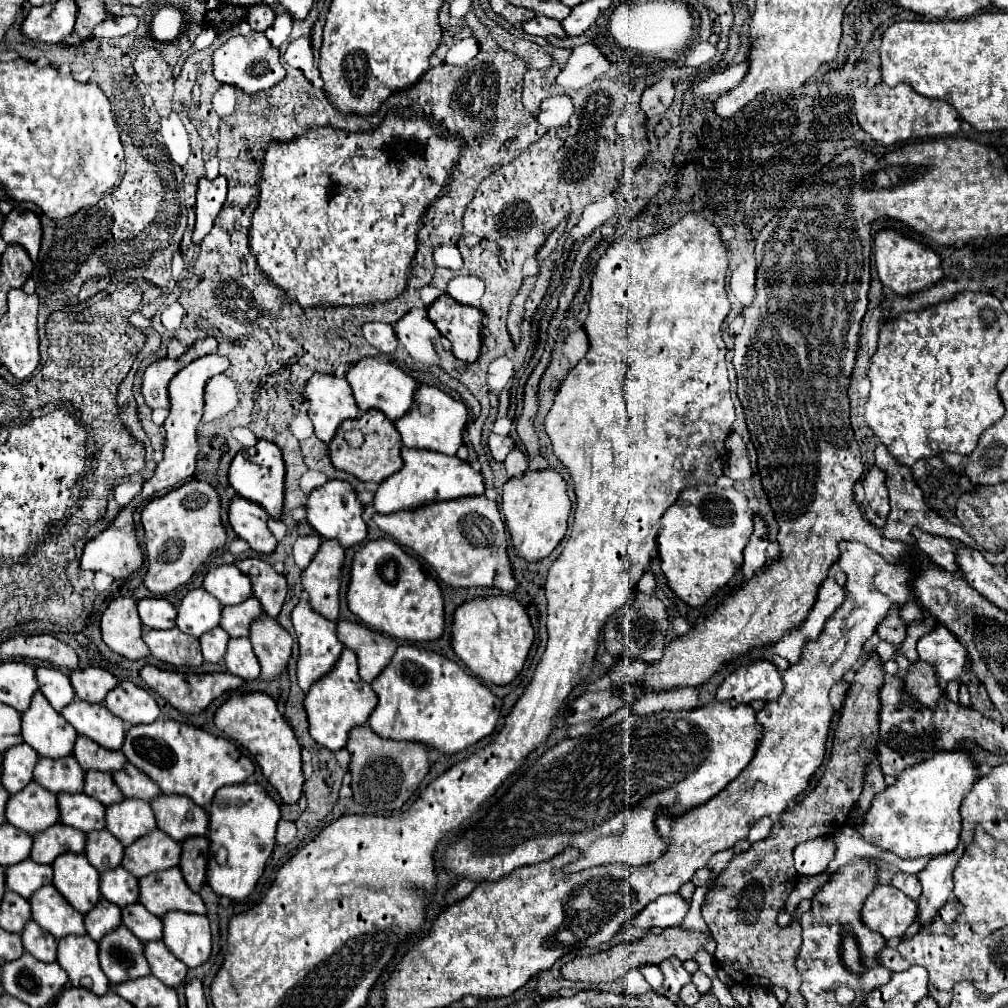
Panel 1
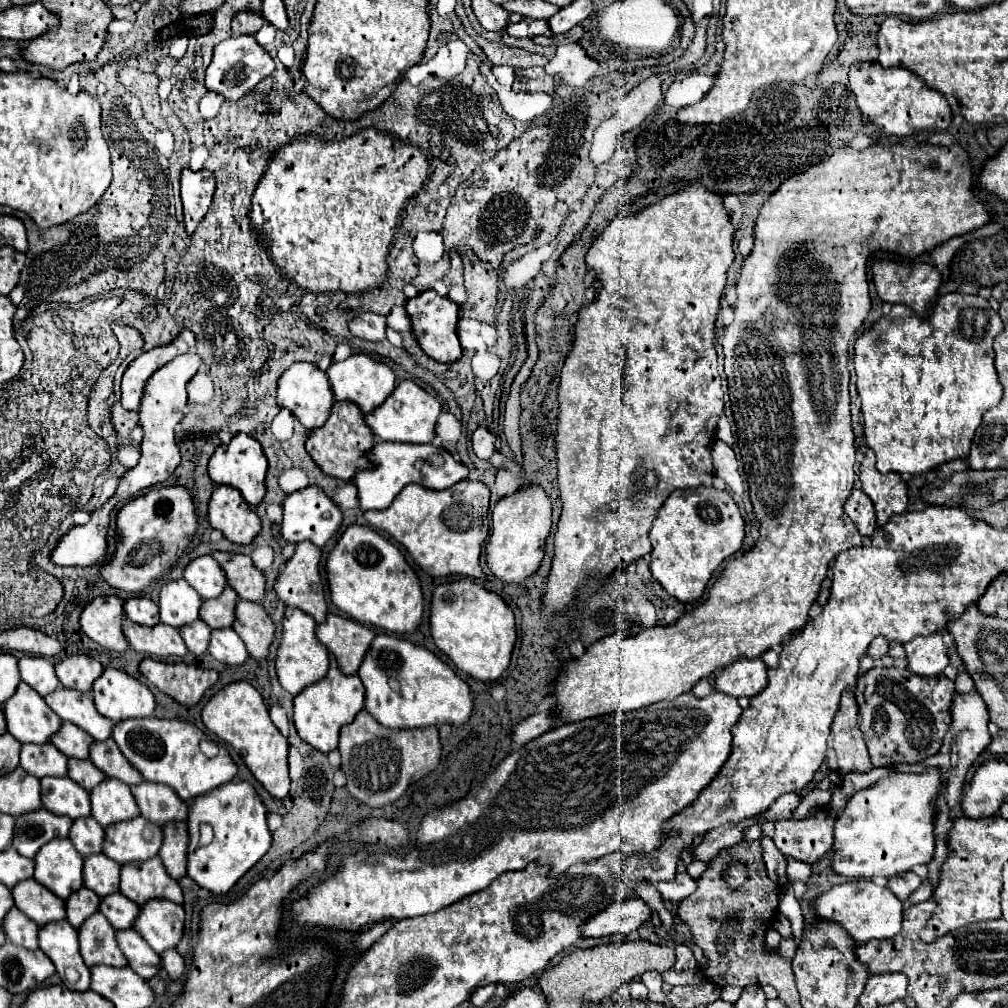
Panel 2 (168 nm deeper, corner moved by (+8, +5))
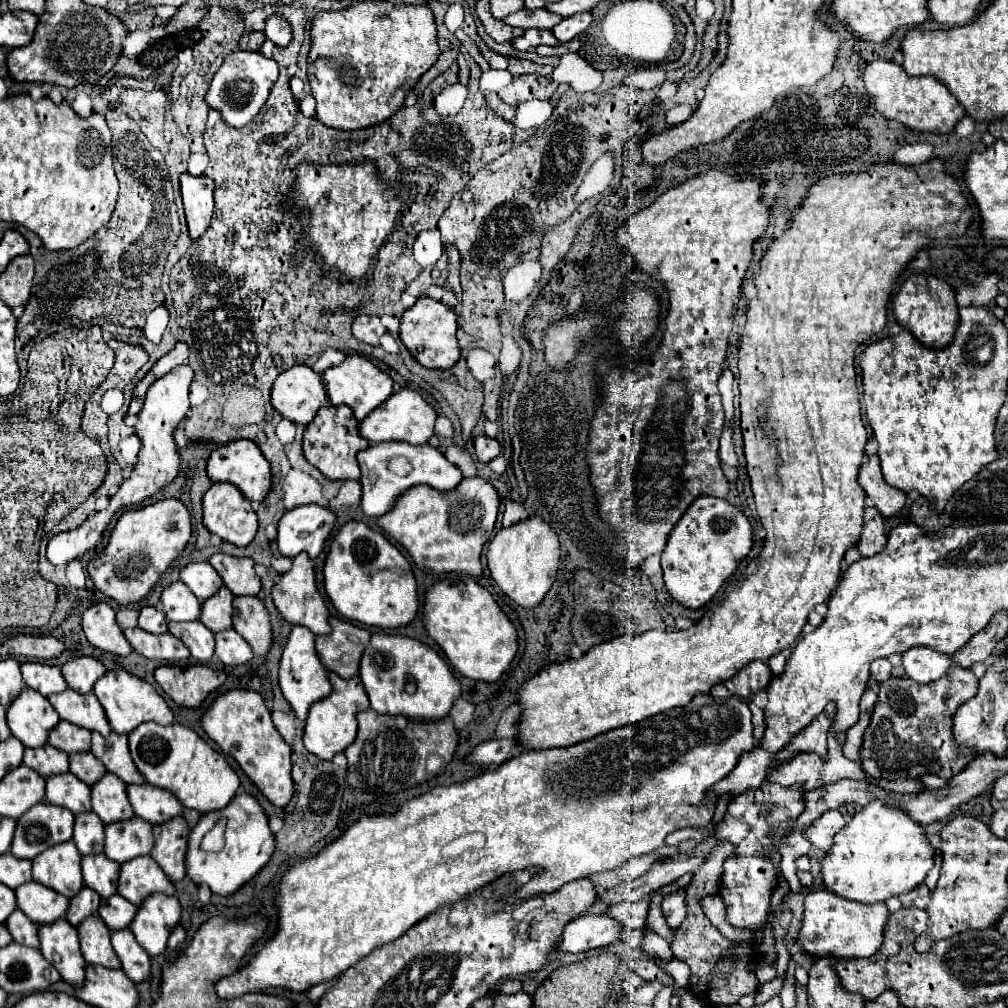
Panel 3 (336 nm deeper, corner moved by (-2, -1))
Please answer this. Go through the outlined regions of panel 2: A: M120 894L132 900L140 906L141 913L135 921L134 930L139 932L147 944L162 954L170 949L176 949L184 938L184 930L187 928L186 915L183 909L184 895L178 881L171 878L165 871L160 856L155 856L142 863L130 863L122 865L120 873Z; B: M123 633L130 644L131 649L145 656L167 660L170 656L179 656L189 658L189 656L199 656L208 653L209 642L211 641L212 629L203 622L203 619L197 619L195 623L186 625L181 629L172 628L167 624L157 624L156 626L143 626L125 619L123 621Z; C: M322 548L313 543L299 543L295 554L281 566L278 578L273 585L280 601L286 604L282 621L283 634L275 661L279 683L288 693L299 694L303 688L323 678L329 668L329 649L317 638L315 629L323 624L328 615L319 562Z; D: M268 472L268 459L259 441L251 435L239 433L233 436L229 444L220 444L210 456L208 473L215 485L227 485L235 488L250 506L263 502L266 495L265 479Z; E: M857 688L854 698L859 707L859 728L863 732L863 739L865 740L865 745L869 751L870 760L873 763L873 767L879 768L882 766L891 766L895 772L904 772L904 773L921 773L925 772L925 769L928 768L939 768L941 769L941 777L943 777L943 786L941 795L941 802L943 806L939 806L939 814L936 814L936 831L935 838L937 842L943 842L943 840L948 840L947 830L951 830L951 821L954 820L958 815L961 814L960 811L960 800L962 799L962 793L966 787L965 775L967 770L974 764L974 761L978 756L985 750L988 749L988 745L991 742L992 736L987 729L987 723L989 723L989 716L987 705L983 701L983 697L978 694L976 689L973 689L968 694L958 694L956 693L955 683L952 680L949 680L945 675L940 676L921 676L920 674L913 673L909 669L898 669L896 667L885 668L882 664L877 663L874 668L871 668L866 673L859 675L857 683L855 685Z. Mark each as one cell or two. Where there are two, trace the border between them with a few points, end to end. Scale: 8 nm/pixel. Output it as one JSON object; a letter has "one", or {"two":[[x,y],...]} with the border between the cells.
{"A":{"two":[[181,905],[169,899],[154,898],[146,901],[140,907]]},"B":{"two":[[180,629],[180,637],[184,641],[189,655]]},"C":{"two":[[286,607],[298,607],[318,623]]},"D":"one","E":{"two":[[956,693],[950,702],[951,722],[938,750],[923,761],[890,765]]}}

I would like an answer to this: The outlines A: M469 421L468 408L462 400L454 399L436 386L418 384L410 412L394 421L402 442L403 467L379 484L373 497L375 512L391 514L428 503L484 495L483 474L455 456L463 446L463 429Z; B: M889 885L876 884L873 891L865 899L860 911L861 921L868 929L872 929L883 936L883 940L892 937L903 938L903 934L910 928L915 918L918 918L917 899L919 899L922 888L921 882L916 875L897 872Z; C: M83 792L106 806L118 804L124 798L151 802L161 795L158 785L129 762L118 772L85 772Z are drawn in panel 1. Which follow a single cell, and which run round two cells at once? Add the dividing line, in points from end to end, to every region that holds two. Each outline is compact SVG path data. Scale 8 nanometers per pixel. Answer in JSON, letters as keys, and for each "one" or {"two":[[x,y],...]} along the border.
{"A":{"two":[[402,447],[424,448],[454,456]]},"B":{"two":[[890,884],[903,892],[915,901]]},"C":{"two":[[111,772],[110,775],[124,797]]}}

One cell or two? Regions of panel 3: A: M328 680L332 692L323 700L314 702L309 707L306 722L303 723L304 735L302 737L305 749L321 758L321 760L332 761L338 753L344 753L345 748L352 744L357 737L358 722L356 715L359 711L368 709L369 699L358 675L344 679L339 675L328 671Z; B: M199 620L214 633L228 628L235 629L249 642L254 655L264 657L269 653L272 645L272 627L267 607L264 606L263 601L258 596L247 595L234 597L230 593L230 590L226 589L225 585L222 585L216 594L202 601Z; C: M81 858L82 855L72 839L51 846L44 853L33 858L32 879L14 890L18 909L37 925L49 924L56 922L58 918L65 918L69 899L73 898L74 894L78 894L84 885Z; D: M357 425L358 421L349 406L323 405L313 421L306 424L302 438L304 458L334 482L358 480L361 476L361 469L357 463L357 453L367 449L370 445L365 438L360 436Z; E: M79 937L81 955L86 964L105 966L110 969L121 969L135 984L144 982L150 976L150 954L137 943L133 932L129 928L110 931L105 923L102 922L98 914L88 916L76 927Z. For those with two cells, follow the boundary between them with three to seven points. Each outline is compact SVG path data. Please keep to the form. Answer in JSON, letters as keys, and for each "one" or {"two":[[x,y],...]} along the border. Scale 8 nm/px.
{"A":"one","B":{"two":[[234,597],[232,600],[232,627]]},"C":{"two":[[32,879],[59,891],[68,899]]},"D":"one","E":{"two":[[112,931],[110,943],[114,954],[120,962],[121,968]]}}

